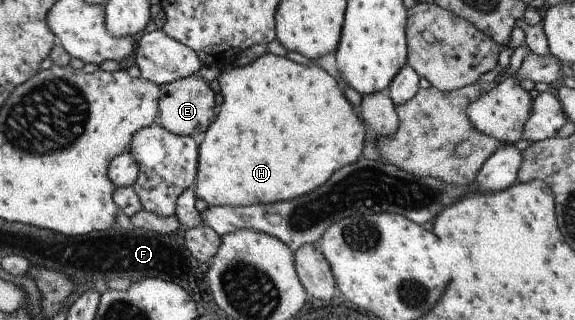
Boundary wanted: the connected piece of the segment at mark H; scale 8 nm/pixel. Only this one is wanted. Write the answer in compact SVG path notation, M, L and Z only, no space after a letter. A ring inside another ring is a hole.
M268 51L255 62L252 62L252 64L241 68L233 67L233 64L229 61L226 67L221 68L221 74L217 79L218 86L220 86L220 94L222 94L224 100L220 104L217 120L210 124L210 129L206 132L206 138L202 142L200 163L198 164L198 179L194 186L196 198L206 201L208 206L246 207L294 200L300 198L300 196L310 194L312 190L320 188L320 186L324 186L328 182L328 178L334 172L337 172L338 169L345 168L362 158L366 126L355 114L354 106L342 94L340 84L324 68L321 68L318 63L304 66L304 64L298 64L288 58L271 54Z

